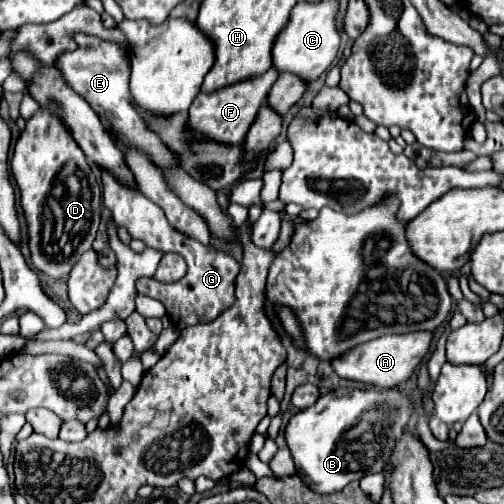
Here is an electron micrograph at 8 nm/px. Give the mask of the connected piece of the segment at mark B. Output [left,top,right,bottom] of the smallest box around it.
[285,389,413,495]

